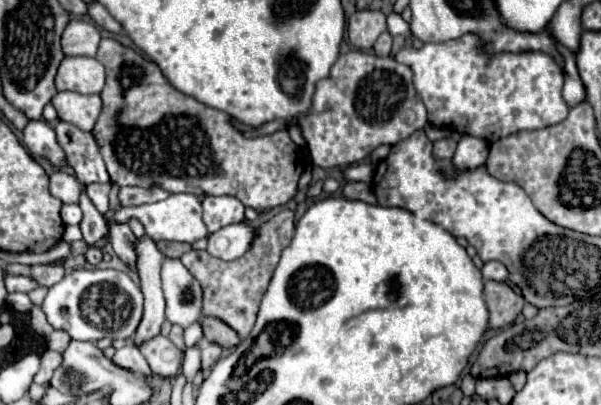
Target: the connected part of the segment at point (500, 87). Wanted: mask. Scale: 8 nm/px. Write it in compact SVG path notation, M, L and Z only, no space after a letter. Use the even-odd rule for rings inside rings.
M469 34L435 48L401 48L395 60L413 70L413 84L427 108L427 120L459 134L497 142L519 130L559 124L569 114L561 96L563 70L543 52L501 52L489 58L479 50L477 36Z

